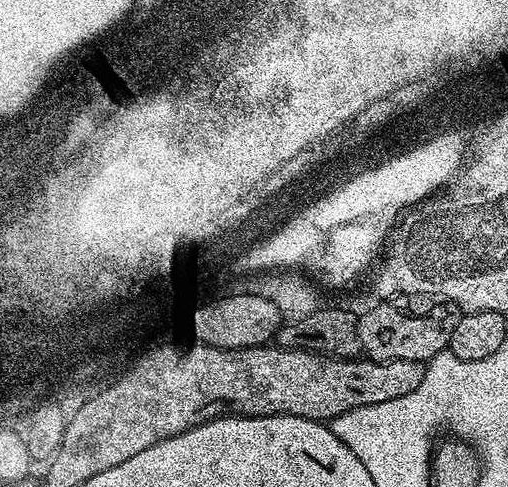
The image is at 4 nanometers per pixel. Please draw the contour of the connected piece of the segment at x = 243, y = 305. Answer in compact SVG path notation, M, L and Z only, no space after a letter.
M255 291L233 293L230 297L221 297L210 305L201 303L193 309L193 333L203 345L214 345L224 349L250 349L253 345L264 345L272 342L278 332L277 324L282 324L280 310L273 301L260 297Z

